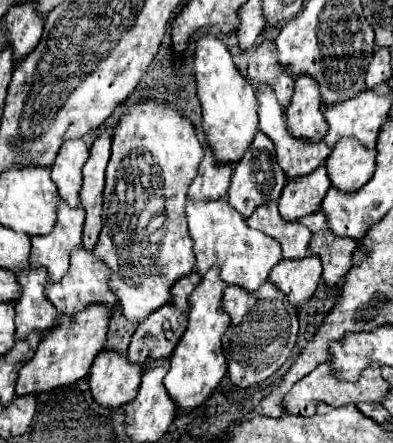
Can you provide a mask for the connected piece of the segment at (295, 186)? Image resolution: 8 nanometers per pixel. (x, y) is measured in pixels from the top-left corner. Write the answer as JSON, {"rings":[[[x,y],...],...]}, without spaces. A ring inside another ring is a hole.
{"rings":[[[325,163],[311,171],[311,175],[303,175],[303,179],[289,179],[277,201],[279,213],[283,219],[299,219],[317,211],[329,187],[331,181],[327,179]]]}

